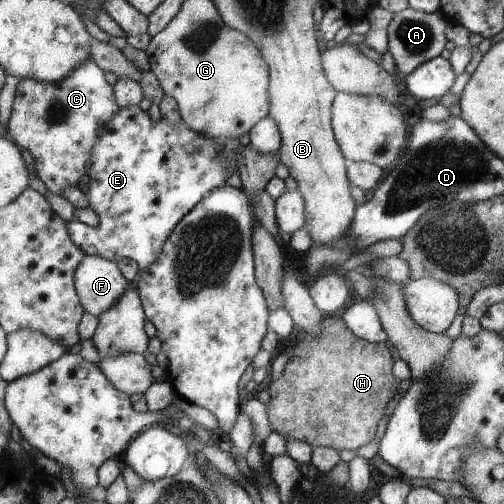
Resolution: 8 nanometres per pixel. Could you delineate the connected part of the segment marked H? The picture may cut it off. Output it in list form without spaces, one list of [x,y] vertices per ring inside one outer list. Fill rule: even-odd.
[[[327,315],[320,324],[322,324],[320,336],[318,336],[318,334],[305,334],[305,336],[302,336],[302,338],[292,346],[292,352],[287,354],[284,371],[270,384],[268,391],[271,400],[267,405],[268,418],[270,418],[270,424],[272,424],[273,431],[278,431],[282,436],[288,436],[288,438],[302,440],[313,449],[318,446],[326,446],[335,448],[337,451],[356,450],[365,444],[372,444],[372,440],[376,440],[376,432],[380,432],[380,420],[384,420],[386,410],[388,410],[388,404],[391,404],[392,398],[396,396],[396,393],[400,392],[400,384],[403,380],[398,380],[398,378],[394,376],[392,370],[396,359],[396,353],[393,344],[388,341],[371,343],[354,336],[352,330],[348,328],[346,322],[340,317]]]

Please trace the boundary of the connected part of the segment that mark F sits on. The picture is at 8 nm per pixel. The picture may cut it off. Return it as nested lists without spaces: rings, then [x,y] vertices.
[[[86,255],[76,275],[76,284],[87,312],[101,318],[128,292],[131,281],[119,261]]]

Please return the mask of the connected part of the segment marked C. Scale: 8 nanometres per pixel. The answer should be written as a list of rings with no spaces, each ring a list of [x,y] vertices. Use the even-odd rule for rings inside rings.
[[[92,57],[86,60],[72,76],[62,82],[38,82],[38,80],[20,80],[15,104],[8,127],[12,140],[18,146],[26,148],[35,158],[36,169],[47,188],[58,196],[64,197],[64,192],[70,186],[79,186],[80,180],[88,176],[88,162],[98,146],[100,133],[112,122],[118,114],[121,105],[116,96],[115,85],[107,79],[107,72],[100,68],[98,61]]]

